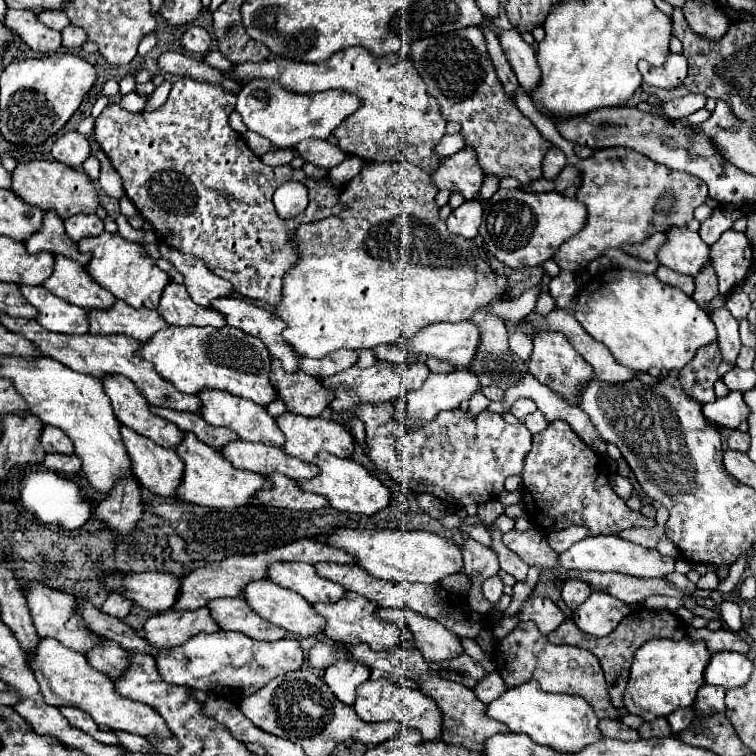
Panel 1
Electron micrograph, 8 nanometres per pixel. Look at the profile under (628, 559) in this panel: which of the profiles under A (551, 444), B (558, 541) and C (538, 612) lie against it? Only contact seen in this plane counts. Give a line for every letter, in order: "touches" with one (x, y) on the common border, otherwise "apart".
A: touches (602, 534)
B: touches (574, 543)
C: apart

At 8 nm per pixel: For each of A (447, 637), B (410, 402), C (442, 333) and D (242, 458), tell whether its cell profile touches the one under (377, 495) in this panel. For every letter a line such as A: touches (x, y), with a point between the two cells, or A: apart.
A: apart
B: apart
C: apart
D: touches (315, 475)

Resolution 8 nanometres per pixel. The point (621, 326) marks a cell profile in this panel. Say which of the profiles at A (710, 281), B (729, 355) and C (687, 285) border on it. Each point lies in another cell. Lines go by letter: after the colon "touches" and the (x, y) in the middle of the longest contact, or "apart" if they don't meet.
A: touches (697, 303)
B: touches (714, 326)
C: touches (672, 285)

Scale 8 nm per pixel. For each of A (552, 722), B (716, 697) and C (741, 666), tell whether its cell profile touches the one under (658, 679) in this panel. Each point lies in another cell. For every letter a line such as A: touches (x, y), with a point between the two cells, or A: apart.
A: apart
B: touches (696, 693)
C: touches (706, 668)

